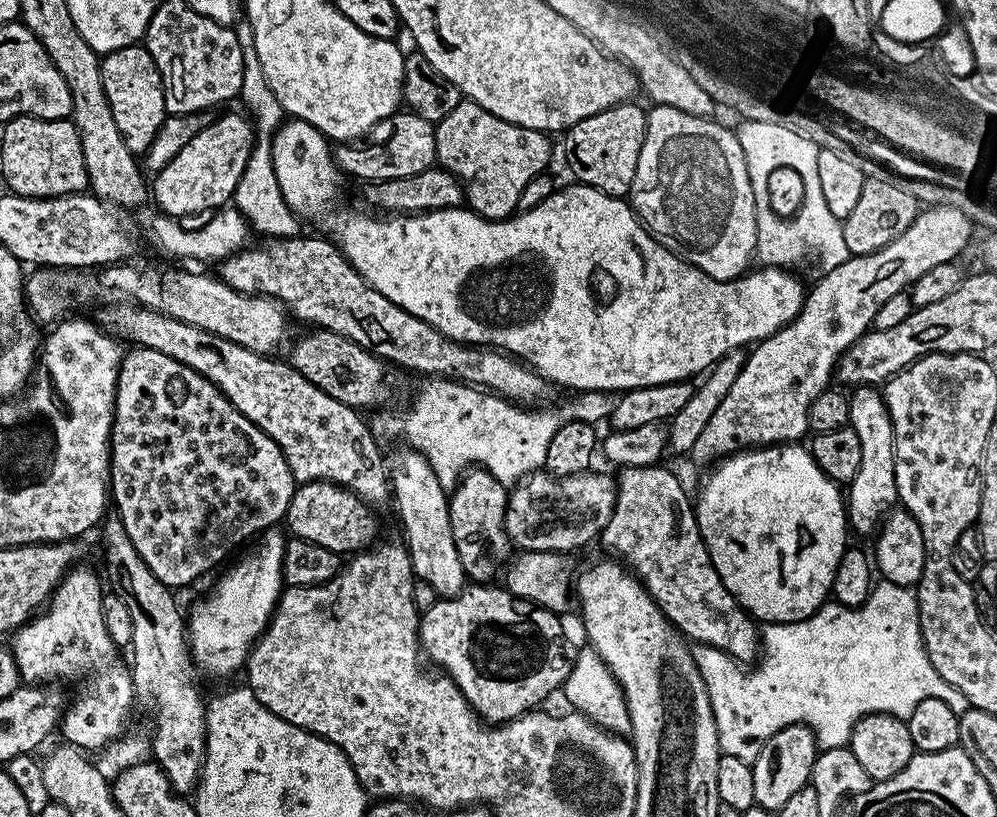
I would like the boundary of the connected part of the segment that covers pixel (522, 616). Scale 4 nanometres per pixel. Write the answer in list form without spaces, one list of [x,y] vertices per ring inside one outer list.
[[[472,582],[459,592],[457,596],[451,598],[437,598],[434,606],[430,606],[430,610],[419,613],[420,618],[420,647],[423,655],[428,656],[437,664],[437,669],[443,670],[446,675],[453,680],[458,686],[458,690],[466,698],[466,702],[473,708],[481,720],[489,725],[506,724],[509,720],[517,720],[518,717],[531,713],[533,710],[539,709],[540,704],[547,698],[551,692],[559,693],[563,684],[568,677],[570,667],[569,657],[564,657],[564,640],[560,637],[560,620],[561,617],[557,613],[551,612],[549,608],[541,608],[539,604],[532,603],[526,599],[517,599],[508,592],[506,587],[492,588],[488,582]]]

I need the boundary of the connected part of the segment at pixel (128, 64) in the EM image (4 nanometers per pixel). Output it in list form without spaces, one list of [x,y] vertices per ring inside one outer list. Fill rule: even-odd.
[[[139,43],[126,46],[122,50],[107,53],[100,61],[102,70],[102,86],[106,86],[106,98],[110,98],[110,110],[114,110],[114,122],[118,122],[118,130],[130,151],[143,154],[154,142],[158,130],[166,115],[164,110],[164,83],[160,80],[160,72],[156,68],[154,58],[148,49]]]

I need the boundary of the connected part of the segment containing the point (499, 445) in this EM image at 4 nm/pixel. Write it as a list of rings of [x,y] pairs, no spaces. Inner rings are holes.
[[[428,378],[425,384],[416,392],[416,401],[408,408],[404,421],[400,424],[400,432],[409,449],[420,453],[426,463],[432,468],[438,482],[446,490],[451,490],[460,482],[460,477],[473,466],[485,468],[498,482],[506,486],[515,486],[526,476],[543,469],[546,462],[546,449],[554,434],[558,434],[561,426],[568,422],[581,420],[587,424],[599,425],[599,420],[607,421],[610,416],[610,396],[607,392],[582,392],[575,398],[568,400],[561,408],[553,406],[537,406],[526,408],[513,404],[494,392],[475,387],[470,384],[461,384],[459,380],[443,378]]]

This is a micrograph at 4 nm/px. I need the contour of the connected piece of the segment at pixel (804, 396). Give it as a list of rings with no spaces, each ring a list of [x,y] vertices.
[[[950,205],[928,206],[919,212],[914,222],[910,222],[906,231],[898,234],[898,238],[894,238],[894,242],[890,242],[882,250],[865,256],[849,255],[848,260],[842,262],[842,266],[824,272],[821,280],[813,288],[807,289],[804,305],[795,320],[785,328],[779,328],[772,336],[759,341],[747,353],[738,378],[734,378],[734,386],[726,390],[726,398],[718,402],[718,410],[714,410],[710,422],[706,422],[706,430],[702,430],[698,442],[694,442],[691,459],[696,459],[700,464],[711,465],[741,450],[799,441],[800,435],[809,431],[810,404],[814,402],[814,398],[818,398],[818,394],[822,394],[825,388],[829,387],[840,355],[872,328],[872,320],[878,314],[882,302],[905,291],[918,278],[922,278],[926,270],[953,263],[957,259],[956,255],[967,246],[972,231],[973,223],[960,210]]]

